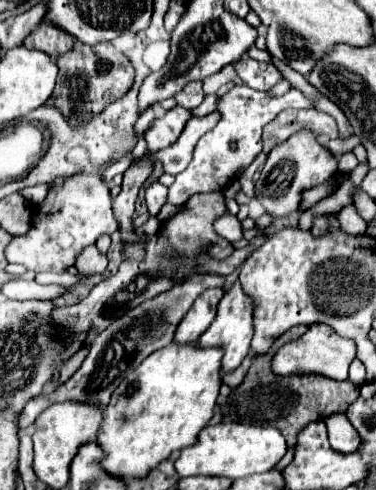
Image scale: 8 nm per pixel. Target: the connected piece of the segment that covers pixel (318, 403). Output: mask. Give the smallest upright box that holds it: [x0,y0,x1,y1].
[221,326,359,448]

